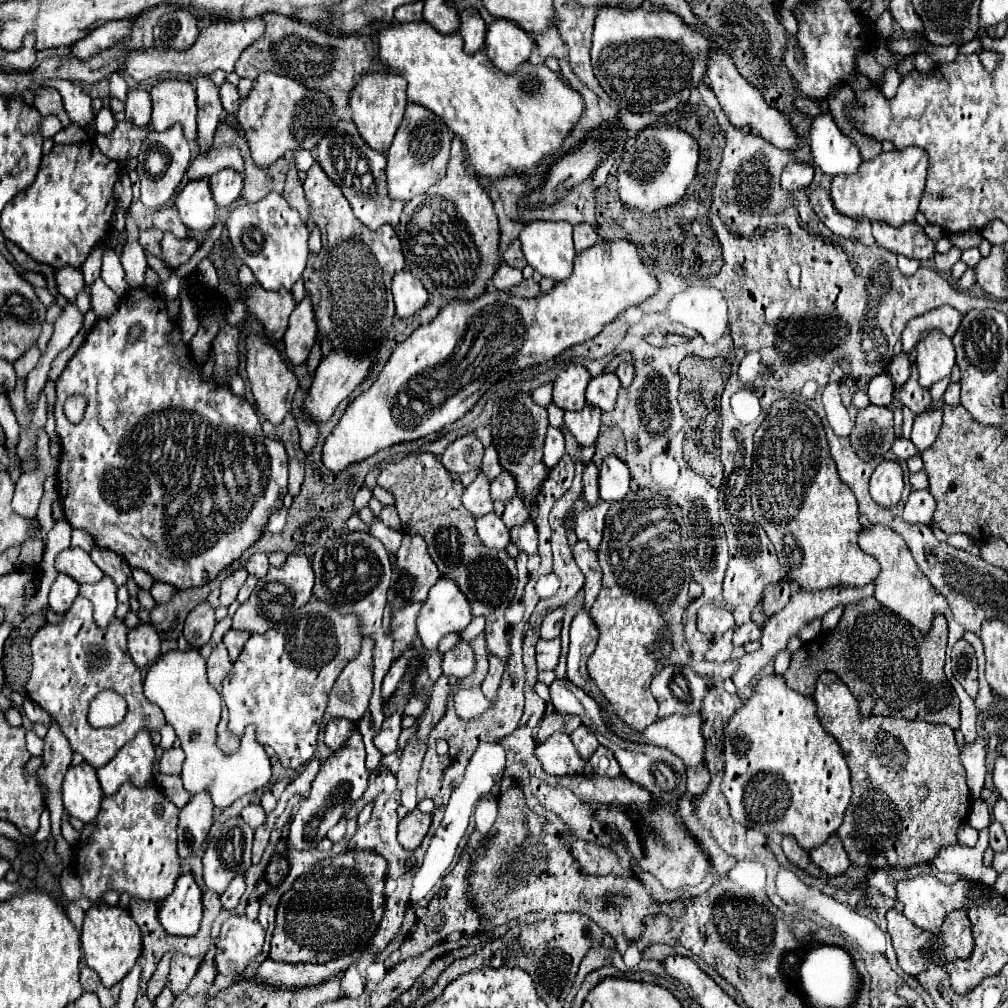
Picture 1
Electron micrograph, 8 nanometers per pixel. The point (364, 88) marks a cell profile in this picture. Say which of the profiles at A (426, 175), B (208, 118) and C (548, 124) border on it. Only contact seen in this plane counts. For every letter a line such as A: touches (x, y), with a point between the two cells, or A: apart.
A: touches (397, 127)
B: apart
C: touches (404, 81)

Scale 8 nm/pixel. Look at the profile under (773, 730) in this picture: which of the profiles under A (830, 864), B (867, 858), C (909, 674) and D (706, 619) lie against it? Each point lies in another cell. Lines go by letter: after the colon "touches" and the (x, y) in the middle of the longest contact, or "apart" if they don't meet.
A: touches (823, 843)
B: touches (843, 756)
C: touches (794, 690)
D: apart

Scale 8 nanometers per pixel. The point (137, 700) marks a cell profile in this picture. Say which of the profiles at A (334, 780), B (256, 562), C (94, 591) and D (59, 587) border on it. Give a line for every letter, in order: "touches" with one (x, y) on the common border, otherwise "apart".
A: apart
B: apart
C: touches (93, 615)
D: touches (71, 605)

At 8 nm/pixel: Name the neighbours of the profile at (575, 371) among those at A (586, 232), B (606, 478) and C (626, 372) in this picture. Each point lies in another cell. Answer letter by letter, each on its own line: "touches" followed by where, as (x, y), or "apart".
A: apart
B: apart
C: apart

